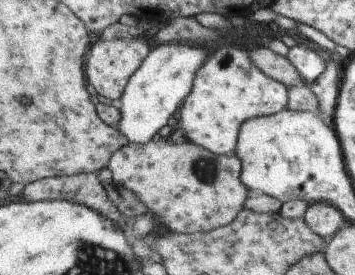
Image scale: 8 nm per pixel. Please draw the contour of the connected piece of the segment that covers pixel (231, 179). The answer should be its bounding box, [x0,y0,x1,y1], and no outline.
[107,138,254,233]

